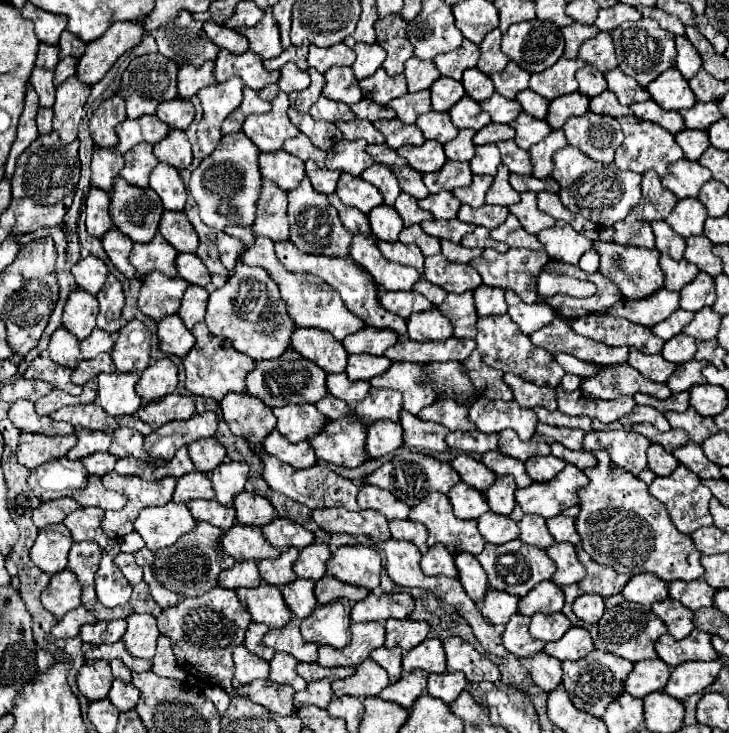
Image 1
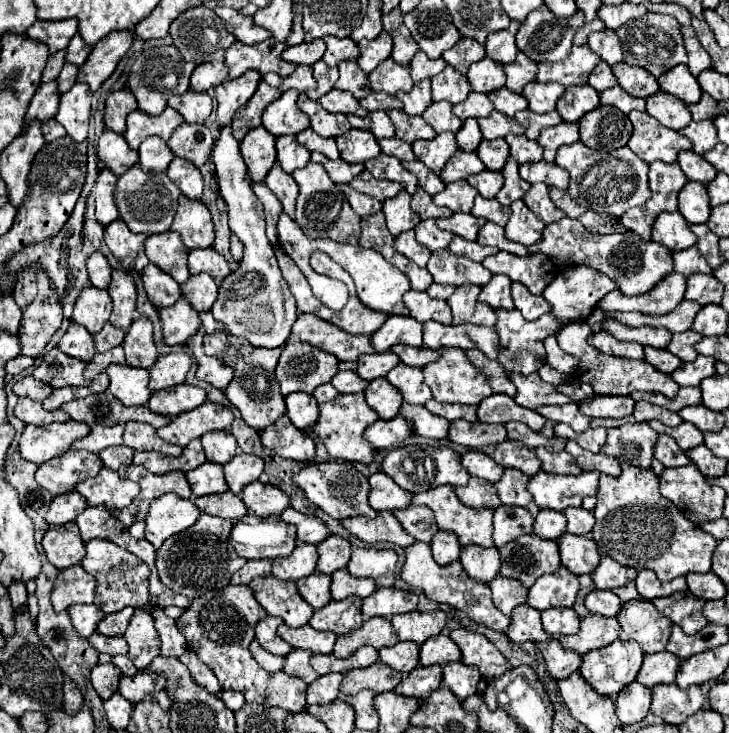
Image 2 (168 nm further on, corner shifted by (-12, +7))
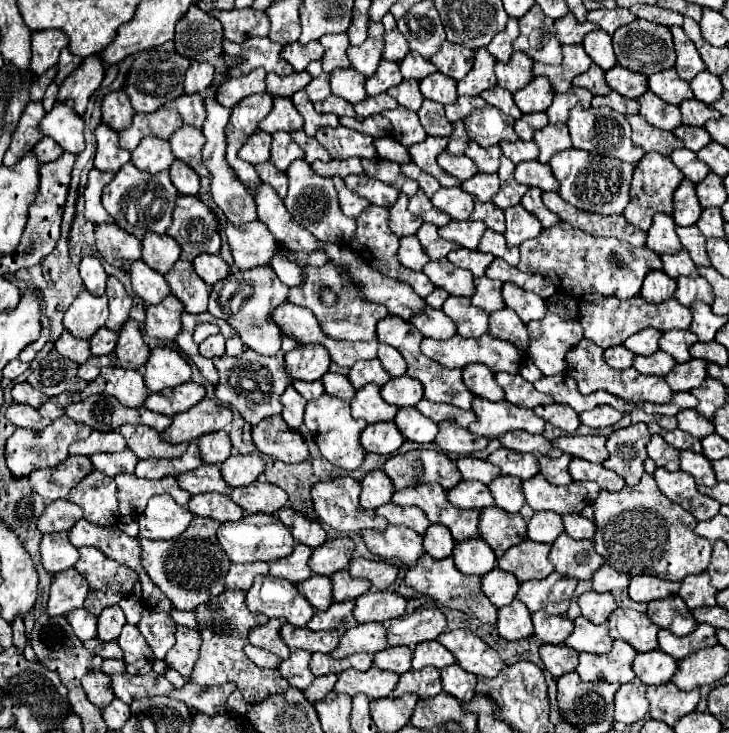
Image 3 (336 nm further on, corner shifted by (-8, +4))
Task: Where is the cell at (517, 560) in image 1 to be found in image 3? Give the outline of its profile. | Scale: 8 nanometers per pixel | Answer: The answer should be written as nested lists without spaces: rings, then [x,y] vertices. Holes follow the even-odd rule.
[[[524,540],[522,544],[516,544],[504,552],[504,556],[498,560],[498,568],[514,574],[518,582],[526,582],[532,578],[540,580],[554,570],[548,552],[550,544]]]

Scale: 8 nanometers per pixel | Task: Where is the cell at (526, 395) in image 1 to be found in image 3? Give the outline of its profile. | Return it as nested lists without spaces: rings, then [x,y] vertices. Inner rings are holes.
[[[500,372],[500,374],[496,374],[496,382],[506,392],[506,400],[510,404],[514,404],[514,406],[520,406],[520,408],[536,408],[536,406],[552,404],[554,402],[548,394],[536,392],[536,388],[532,386],[532,382],[524,380],[520,374],[512,376],[508,372]]]

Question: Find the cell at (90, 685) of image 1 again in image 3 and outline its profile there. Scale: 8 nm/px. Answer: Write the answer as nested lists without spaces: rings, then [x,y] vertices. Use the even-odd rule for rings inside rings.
[[[90,672],[88,676],[84,676],[82,688],[84,688],[88,700],[98,708],[104,708],[114,700],[110,676],[104,674],[104,672]]]

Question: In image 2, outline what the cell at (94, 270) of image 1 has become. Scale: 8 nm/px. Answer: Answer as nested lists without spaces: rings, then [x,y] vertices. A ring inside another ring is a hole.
[[[96,251],[96,253],[92,253],[92,255],[88,257],[86,267],[88,267],[88,277],[90,277],[92,285],[98,287],[98,289],[108,289],[112,269],[110,269],[110,265],[108,265],[108,259],[106,259],[100,251]]]

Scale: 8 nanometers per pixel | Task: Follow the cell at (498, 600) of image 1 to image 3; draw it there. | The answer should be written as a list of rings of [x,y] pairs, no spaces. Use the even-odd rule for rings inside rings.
[[[494,568],[482,576],[482,592],[496,608],[504,608],[506,604],[510,604],[516,598],[518,590],[518,580],[500,568]]]

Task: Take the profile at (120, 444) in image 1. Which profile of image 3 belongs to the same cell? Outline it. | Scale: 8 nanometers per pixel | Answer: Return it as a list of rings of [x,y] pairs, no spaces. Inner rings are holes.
[[[122,426],[120,428],[122,436],[128,442],[128,448],[138,456],[138,458],[178,458],[180,454],[186,452],[186,442],[184,444],[168,444],[160,440],[160,434],[152,430],[150,426]]]

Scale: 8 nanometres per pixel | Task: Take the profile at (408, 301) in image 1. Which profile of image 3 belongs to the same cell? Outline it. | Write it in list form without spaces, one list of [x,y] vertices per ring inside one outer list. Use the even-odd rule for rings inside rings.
[[[424,306],[422,314],[414,314],[410,322],[416,326],[416,330],[422,336],[428,336],[428,338],[446,340],[456,334],[456,326],[452,324],[452,320],[442,310],[436,310],[436,308]]]

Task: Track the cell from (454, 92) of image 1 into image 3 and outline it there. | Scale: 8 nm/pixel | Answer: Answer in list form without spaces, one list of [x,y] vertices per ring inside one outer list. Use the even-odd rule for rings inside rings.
[[[434,72],[432,76],[420,80],[420,92],[424,98],[440,102],[440,104],[454,104],[456,102],[456,80],[444,76],[442,72]]]

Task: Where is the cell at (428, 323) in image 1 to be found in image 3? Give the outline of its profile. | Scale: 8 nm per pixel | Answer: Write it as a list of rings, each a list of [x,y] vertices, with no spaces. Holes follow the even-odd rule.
[[[454,334],[452,338],[448,340],[432,340],[432,338],[424,338],[422,340],[422,354],[440,362],[442,366],[446,368],[464,368],[466,364],[472,364],[472,362],[480,362],[480,364],[486,364],[492,372],[508,372],[508,374],[516,374],[518,372],[518,366],[520,366],[520,354],[516,350],[516,346],[504,342],[504,340],[498,340],[490,334],[484,334],[480,338],[464,338],[460,334]]]

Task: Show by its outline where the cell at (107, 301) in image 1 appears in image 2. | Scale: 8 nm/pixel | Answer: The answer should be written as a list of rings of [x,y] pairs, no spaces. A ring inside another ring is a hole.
[[[124,269],[112,271],[112,283],[108,287],[108,293],[114,301],[110,323],[122,331],[128,331],[136,317],[136,287],[132,275]]]

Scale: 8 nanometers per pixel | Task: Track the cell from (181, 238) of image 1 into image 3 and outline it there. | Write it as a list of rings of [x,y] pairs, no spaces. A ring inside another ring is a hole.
[[[178,196],[172,226],[166,230],[180,248],[180,260],[192,262],[198,254],[218,254],[220,234],[214,212],[196,196]]]

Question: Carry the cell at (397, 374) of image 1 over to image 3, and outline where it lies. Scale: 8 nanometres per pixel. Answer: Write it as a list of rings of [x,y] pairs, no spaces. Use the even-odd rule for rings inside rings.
[[[400,376],[400,378],[390,378],[388,384],[382,386],[380,390],[382,398],[388,402],[388,404],[394,404],[398,408],[404,408],[404,406],[416,406],[422,398],[424,398],[424,392],[422,392],[422,384],[410,376]]]

